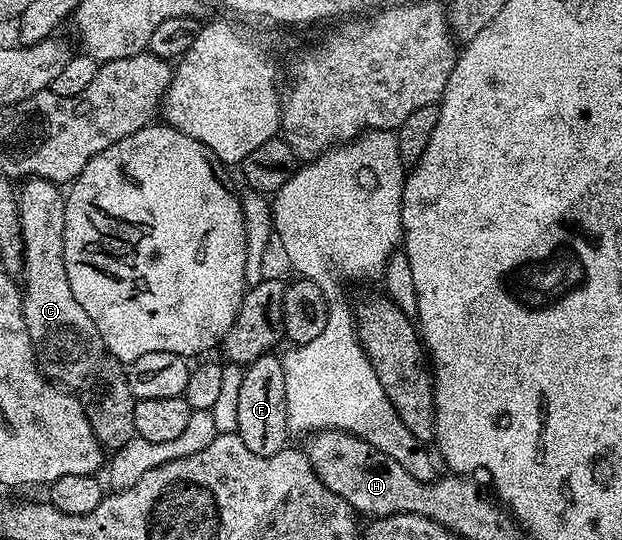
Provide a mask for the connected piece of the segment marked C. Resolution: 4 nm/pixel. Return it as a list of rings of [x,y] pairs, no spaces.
[[[30,178],[23,184],[26,185],[17,193],[22,231],[22,317],[34,347],[34,361],[42,375],[59,386],[78,390],[97,372],[104,359],[104,349],[96,322],[76,302],[76,294],[72,294],[68,282],[68,270],[64,266],[66,198],[63,189],[50,180]]]

